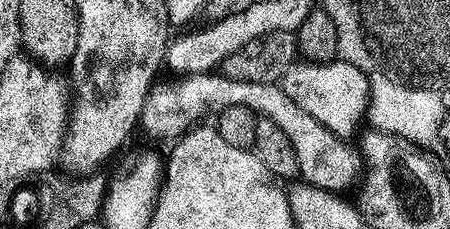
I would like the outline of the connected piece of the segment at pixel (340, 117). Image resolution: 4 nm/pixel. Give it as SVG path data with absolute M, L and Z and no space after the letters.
M341 60L333 62L299 61L291 66L290 71L282 77L280 85L284 93L290 96L304 112L308 112L308 116L312 116L312 120L318 120L324 128L328 128L338 138L353 139L353 134L359 133L358 125L364 122L370 109L370 82L366 79L366 74L360 72L360 68Z

